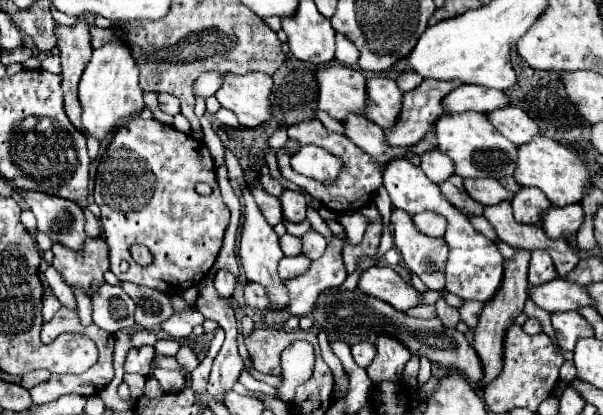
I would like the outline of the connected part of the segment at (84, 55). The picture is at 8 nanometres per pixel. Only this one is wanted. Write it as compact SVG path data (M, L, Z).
M77 21L73 27L59 27L59 49L61 49L61 63L63 63L63 97L65 97L65 113L69 121L75 125L77 131L83 131L81 123L81 103L77 97L77 87L83 69L91 59L91 45L89 45L89 25Z

